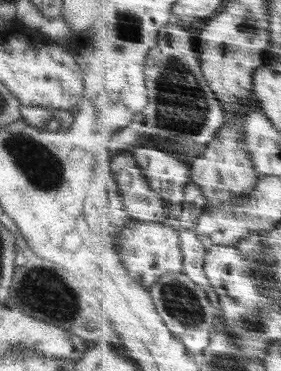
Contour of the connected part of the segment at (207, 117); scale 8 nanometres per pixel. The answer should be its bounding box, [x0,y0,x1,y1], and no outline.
[112,21,227,155]

